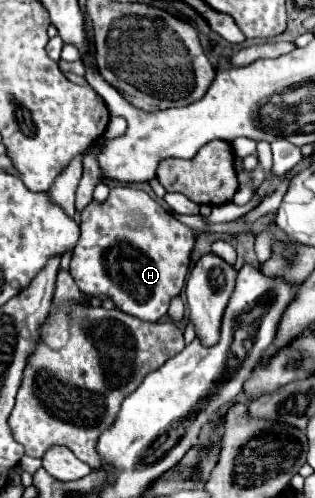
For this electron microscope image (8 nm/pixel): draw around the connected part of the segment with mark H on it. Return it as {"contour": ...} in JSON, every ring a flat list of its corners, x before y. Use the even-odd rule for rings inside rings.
{"contour":[[114,186,110,188,110,194,104,202,92,200,80,214,80,228,82,236,72,252,70,260,70,274,78,288,90,296,104,298,108,296,114,300,116,308,120,308,126,314,132,314,146,322,156,322,168,312,170,298,178,296,190,264,190,252,194,246,194,236,202,232,240,234,243,231,242,221,237,220,212,224,205,230,192,230,178,222,166,208,162,208,156,200,152,200,144,190,136,190,132,186]]}

